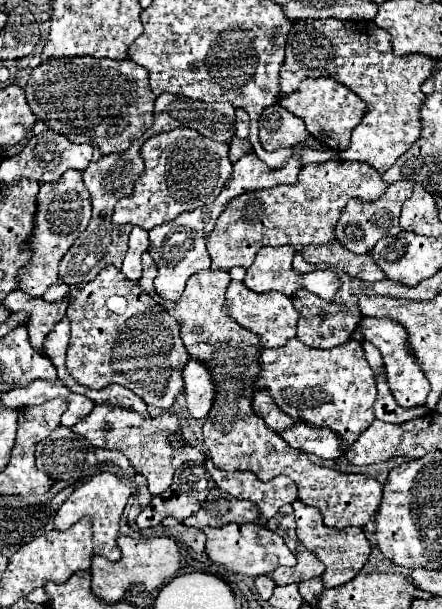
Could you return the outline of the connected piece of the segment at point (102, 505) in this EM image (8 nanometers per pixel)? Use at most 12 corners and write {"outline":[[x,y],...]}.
{"outline":[[101,472],[57,510],[55,528],[93,520],[93,552],[119,560],[119,518],[131,494]]}

